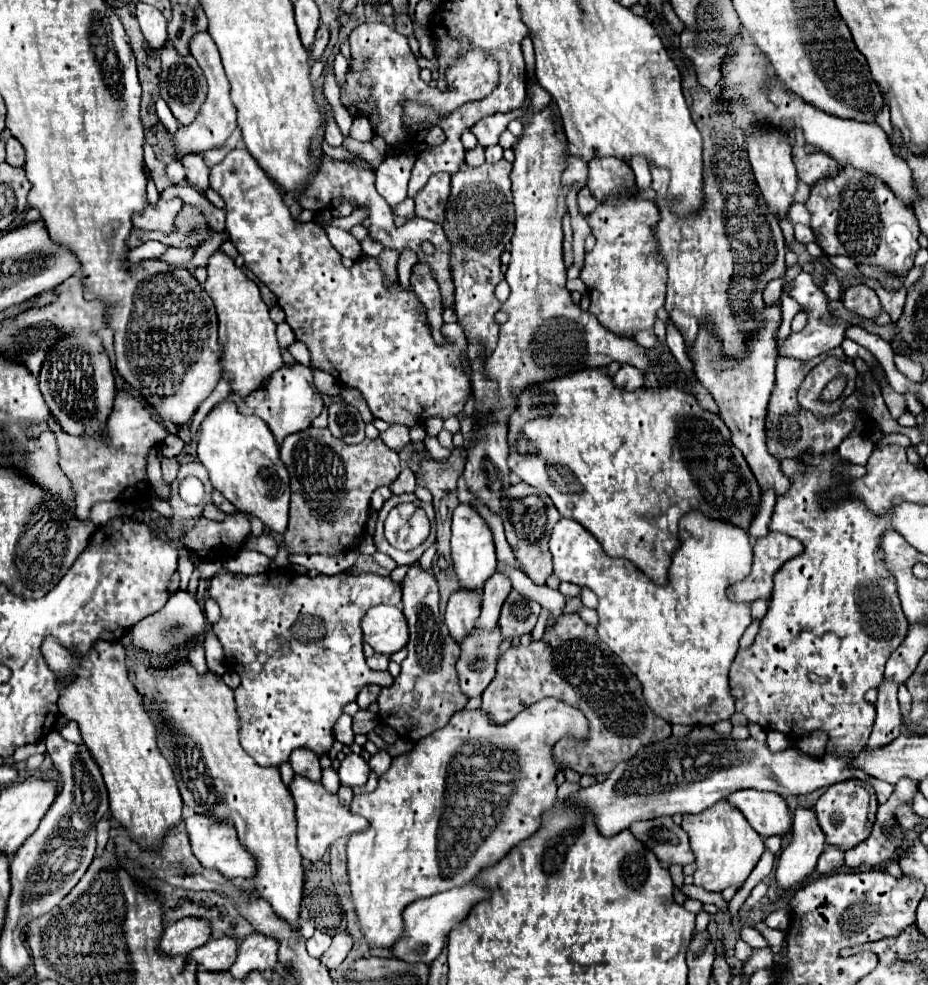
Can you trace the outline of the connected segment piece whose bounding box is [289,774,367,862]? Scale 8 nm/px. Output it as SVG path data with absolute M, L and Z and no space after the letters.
M299 774L293 776L289 790L295 800L295 816L297 821L297 847L301 856L309 862L317 862L323 858L325 850L341 836L349 836L357 830L367 828L367 820L359 814L353 814L347 806L339 804L337 794L331 794L323 788L321 782L311 782L301 778Z

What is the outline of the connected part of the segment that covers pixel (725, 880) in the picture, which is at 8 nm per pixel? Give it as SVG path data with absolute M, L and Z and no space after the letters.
M727 800L717 802L699 814L683 814L681 826L689 834L691 850L695 852L695 886L709 892L723 892L727 886L741 888L765 850L763 838L751 830L751 824L743 818L741 810Z

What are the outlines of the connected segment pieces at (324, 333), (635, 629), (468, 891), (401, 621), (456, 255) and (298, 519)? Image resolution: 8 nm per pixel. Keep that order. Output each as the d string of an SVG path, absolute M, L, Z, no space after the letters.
M245 148L231 150L221 164L211 166L209 178L211 188L225 200L225 230L231 234L231 242L245 258L245 266L277 296L295 338L311 352L309 368L329 372L339 384L359 390L371 414L389 424L423 428L427 418L437 416L445 420L463 412L471 382L461 366L461 352L451 340L445 344L433 340L425 306L413 288L401 288L399 282L385 286L379 258L357 258L347 270L341 264L341 254L331 246L325 228L317 222L301 224L293 220L279 190Z
M687 512L679 520L681 546L671 556L667 584L659 586L651 578L643 576L629 560L611 558L603 552L601 544L591 532L587 532L577 520L561 518L551 532L551 554L555 574L561 580L577 586L591 588L597 598L599 614L599 638L623 660L623 664L639 678L647 704L669 724L707 724L713 726L731 718L731 694L729 694L729 666L737 654L739 640L751 624L749 604L731 602L725 590L743 580L751 572L753 546L747 532L735 524L709 518L701 512Z
M465 884L461 888L453 888L453 890L447 890L447 892L439 892L435 896L429 896L429 898L423 898L423 900L417 900L413 902L411 906L407 906L403 910L403 936L399 942L395 942L391 946L391 952L395 958L403 960L403 962L409 962L409 964L415 964L415 962L423 962L423 964L431 964L441 948L445 946L445 940L447 940L447 934L451 932L451 928L461 922L471 906L479 900L483 900L487 896L487 892L477 886L477 884Z
M373 606L361 622L365 642L385 656L399 652L409 640L409 628L403 612L397 606Z
M499 160L497 164L485 162L481 166L463 164L455 174L451 174L451 194L445 206L445 222L443 222L443 230L453 246L451 274L455 284L457 322L463 328L469 342L485 346L487 356L491 354L491 350L495 350L495 344L499 338L499 324L495 322L495 312L501 310L501 302L495 298L495 286L505 278L501 272L501 254L515 230L515 210L513 210L513 198L511 198L509 172L511 172L511 164L507 160Z
M313 426L285 438L281 460L291 474L289 526L283 534L289 554L343 554L363 534L371 494L379 486L389 486L401 472L397 452L389 450L381 438L365 438L349 446L327 428Z

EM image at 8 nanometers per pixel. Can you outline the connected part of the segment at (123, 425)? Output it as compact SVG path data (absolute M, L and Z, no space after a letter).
M119 390L115 394L115 404L113 410L107 418L107 426L103 432L103 440L95 442L91 438L83 436L71 436L67 434L53 414L47 416L45 426L33 426L31 428L31 438L39 438L43 430L49 430L51 434L57 436L59 444L59 466L65 472L65 476L73 484L75 492L75 516L79 520L89 520L89 510L95 502L103 500L117 500L123 496L123 492L131 486L137 486L139 482L145 480L147 476L147 454L151 448L163 444L165 436L169 434L161 422L155 420L155 416L143 406L139 398L135 398L129 392Z

